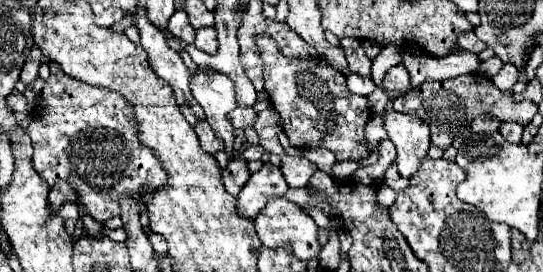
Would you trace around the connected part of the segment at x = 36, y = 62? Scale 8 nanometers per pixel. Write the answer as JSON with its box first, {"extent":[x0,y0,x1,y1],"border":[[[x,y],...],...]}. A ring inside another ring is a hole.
{"extent":[21,47,41,85],"border":[[[33,47],[33,53],[27,57],[25,65],[23,65],[23,71],[21,71],[21,81],[27,85],[31,81],[37,79],[37,71],[39,71],[39,65],[41,65],[41,51],[39,47]]]}

